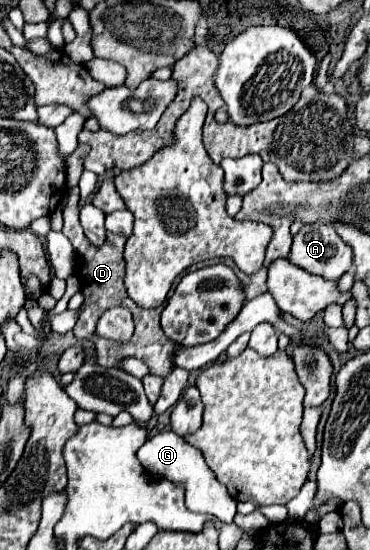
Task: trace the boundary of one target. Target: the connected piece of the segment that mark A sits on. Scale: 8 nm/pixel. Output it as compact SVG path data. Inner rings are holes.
M309 223L293 237L289 261L323 279L341 279L353 265L353 251L331 225Z

